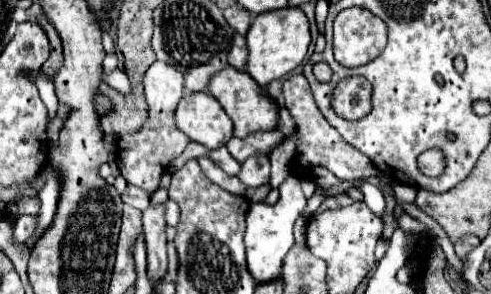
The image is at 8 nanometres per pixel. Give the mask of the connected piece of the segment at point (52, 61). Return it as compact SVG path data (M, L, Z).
M38 17L36 23L44 29L44 33L48 35L48 41L50 41L50 57L48 57L48 61L42 65L42 69L44 69L44 73L46 73L48 77L52 77L52 75L62 67L62 43L60 43L58 33L54 31L54 27L50 25L50 21L48 21L46 17Z

